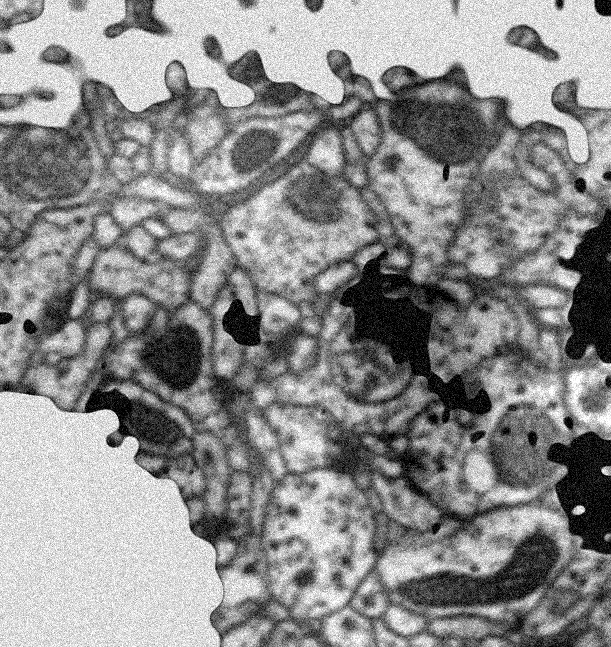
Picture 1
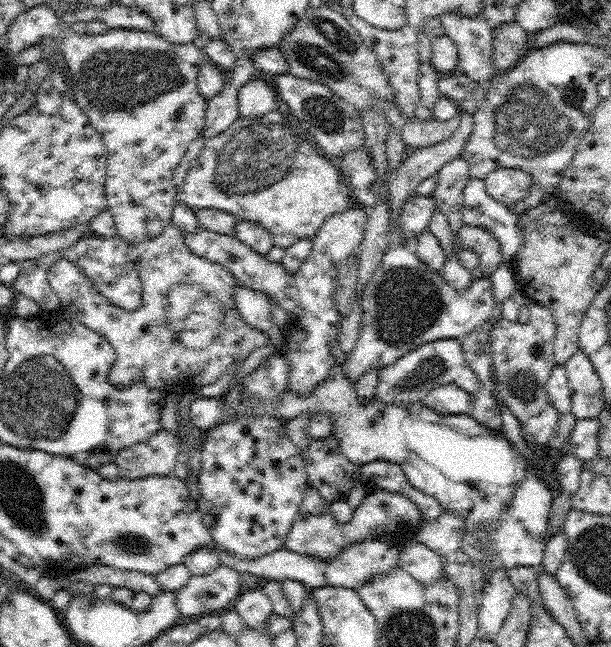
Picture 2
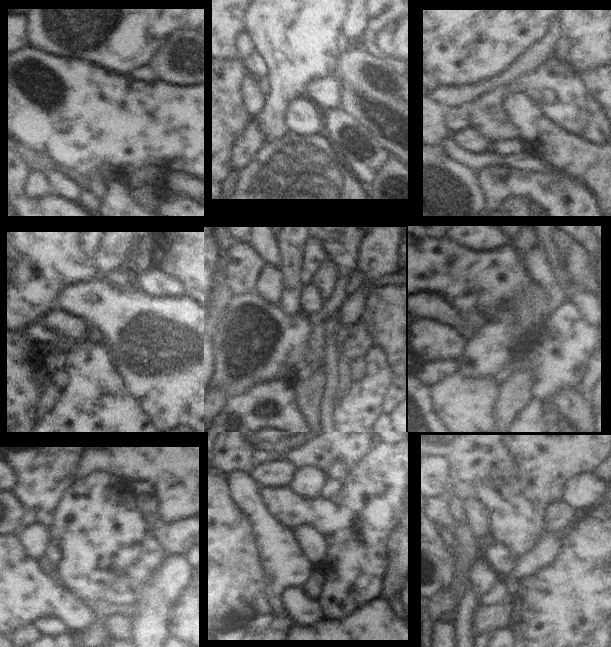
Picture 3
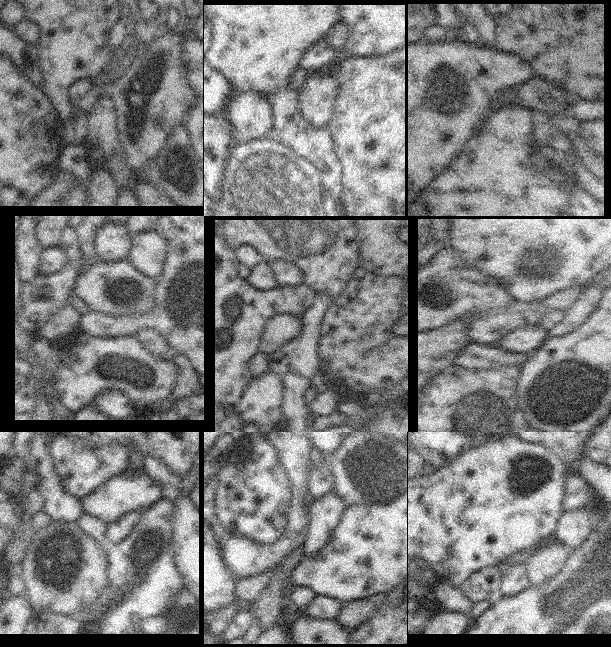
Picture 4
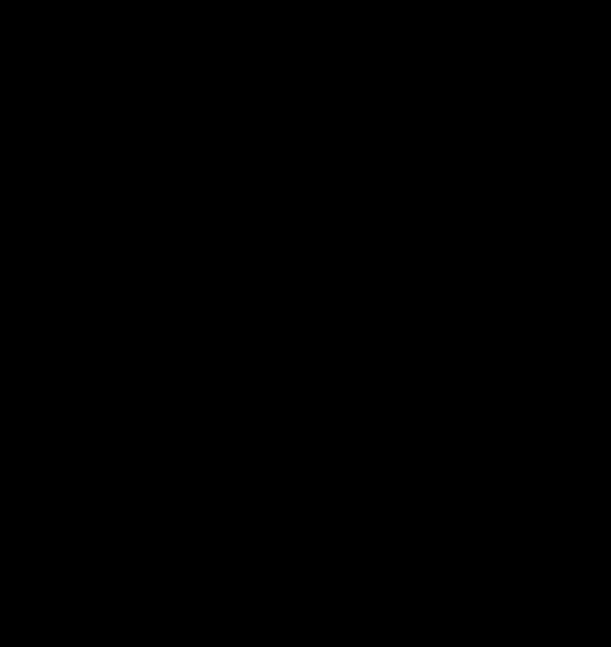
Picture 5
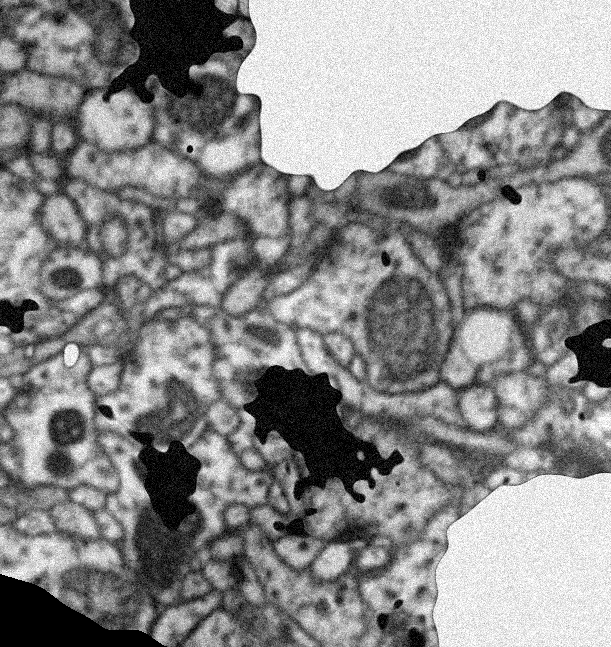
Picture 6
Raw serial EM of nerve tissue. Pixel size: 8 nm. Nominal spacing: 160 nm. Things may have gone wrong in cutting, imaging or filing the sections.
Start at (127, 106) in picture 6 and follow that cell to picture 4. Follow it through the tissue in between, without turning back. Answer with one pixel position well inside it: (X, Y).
(323, 517)

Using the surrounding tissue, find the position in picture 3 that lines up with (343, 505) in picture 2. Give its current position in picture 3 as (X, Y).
(185, 560)

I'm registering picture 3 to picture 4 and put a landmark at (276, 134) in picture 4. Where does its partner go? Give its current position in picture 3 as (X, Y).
(288, 123)

